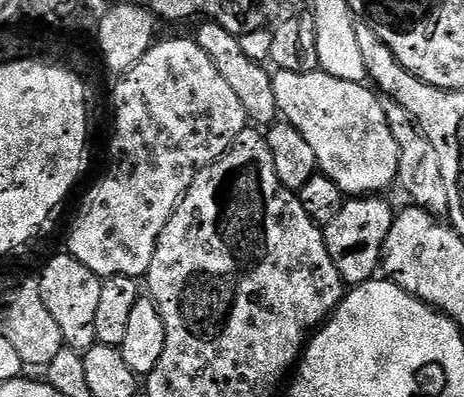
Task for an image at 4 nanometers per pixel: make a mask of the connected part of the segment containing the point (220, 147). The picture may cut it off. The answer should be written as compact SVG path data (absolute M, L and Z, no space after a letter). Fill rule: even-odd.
M194 39L162 40L152 44L145 56L135 66L116 79L119 81L116 82L115 89L111 92L111 100L115 103L115 133L111 136L111 161L108 162L103 177L88 190L87 197L80 202L79 213L76 214L75 221L71 224L71 233L67 236L66 251L69 255L77 258L77 262L81 262L81 266L89 266L89 270L93 270L93 274L97 274L101 278L108 276L146 277L149 262L153 262L153 250L157 250L157 238L161 238L161 230L165 230L169 218L175 213L175 208L189 190L199 169L207 167L217 158L221 158L221 154L229 151L237 134L241 134L249 124L237 94L233 94L229 82L225 82L225 78L221 78L217 66L213 66L213 58L209 58L209 54L205 54L205 50L201 50L201 46L196 44Z

